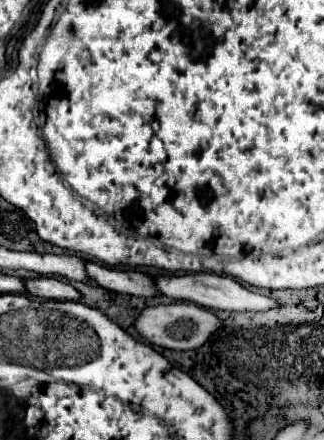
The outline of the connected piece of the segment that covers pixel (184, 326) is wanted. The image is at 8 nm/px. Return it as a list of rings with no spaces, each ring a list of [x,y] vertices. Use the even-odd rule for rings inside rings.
[[[171,303],[171,305],[147,307],[139,313],[135,321],[135,331],[139,333],[141,339],[145,339],[151,345],[177,349],[177,351],[201,347],[217,327],[219,327],[219,319],[211,311],[197,307],[195,303]]]

